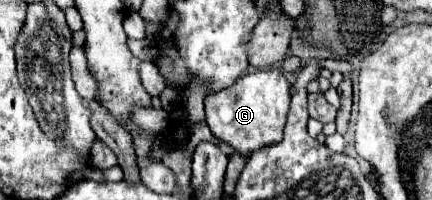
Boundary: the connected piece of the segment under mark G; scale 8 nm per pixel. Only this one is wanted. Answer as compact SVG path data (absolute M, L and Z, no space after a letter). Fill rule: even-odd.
M255 71L237 79L229 89L207 93L205 117L211 133L231 145L241 157L249 157L261 147L279 143L289 111L289 87L291 83L285 79L283 71Z

